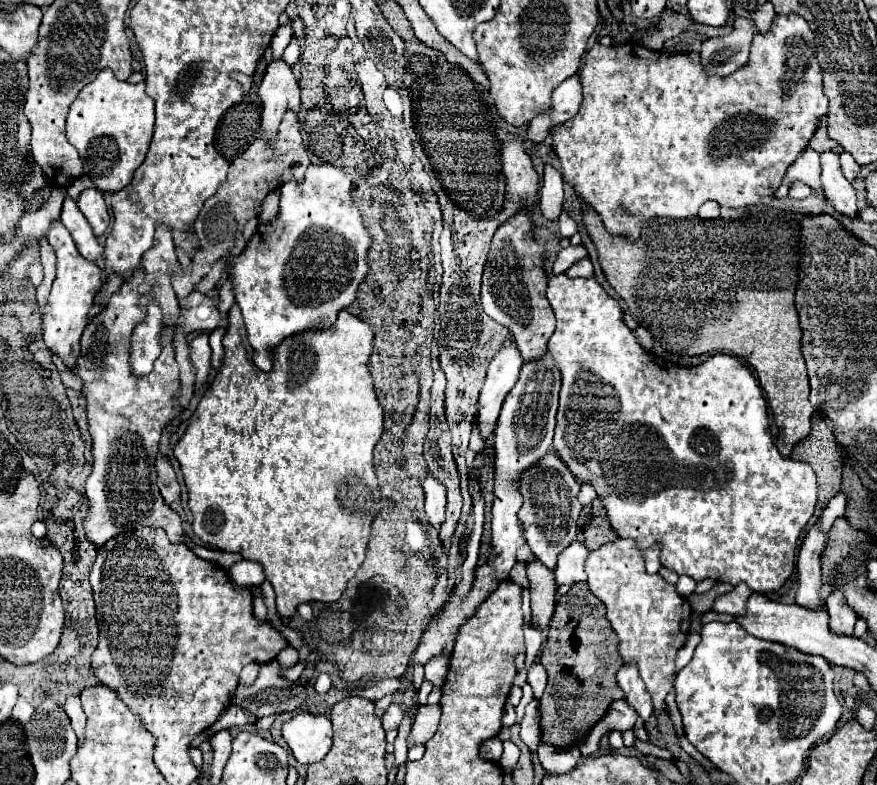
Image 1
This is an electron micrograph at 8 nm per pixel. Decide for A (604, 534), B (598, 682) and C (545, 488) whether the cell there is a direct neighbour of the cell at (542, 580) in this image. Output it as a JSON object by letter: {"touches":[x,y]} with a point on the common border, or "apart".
{"A":"apart","B":{"touches":[553,612]},"C":{"touches":[543,564]}}

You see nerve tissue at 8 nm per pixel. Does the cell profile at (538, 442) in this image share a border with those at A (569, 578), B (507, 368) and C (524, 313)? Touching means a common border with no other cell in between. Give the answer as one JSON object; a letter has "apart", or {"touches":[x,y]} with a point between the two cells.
{"A":"apart","B":{"touches":[504,400]},"C":{"touches":[536,357]}}

